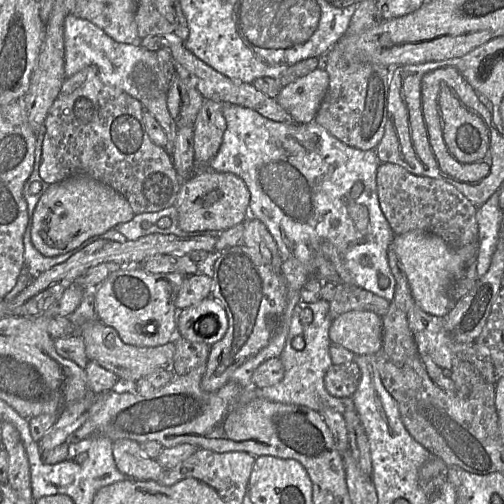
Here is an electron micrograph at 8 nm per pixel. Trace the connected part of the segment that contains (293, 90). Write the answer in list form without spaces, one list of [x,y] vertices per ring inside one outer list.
[[[321,67],[283,87],[277,96],[277,103],[292,116],[294,123],[310,123],[328,86],[329,75]]]

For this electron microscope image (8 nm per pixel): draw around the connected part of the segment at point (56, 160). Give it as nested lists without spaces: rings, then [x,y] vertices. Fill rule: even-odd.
[[[99,76],[89,79],[72,93],[60,93],[44,121],[45,134],[39,168],[41,178],[51,185],[72,176],[89,176],[126,198],[135,215],[175,206],[182,183],[173,166],[171,155],[149,138],[143,121],[144,110],[137,98],[105,84]]]

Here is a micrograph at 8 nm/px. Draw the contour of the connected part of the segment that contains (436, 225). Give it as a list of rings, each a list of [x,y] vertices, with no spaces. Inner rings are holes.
[[[389,162],[380,163],[376,182],[381,210],[395,236],[421,230],[441,237],[454,248],[477,243],[477,207],[452,184],[412,174],[402,166]]]

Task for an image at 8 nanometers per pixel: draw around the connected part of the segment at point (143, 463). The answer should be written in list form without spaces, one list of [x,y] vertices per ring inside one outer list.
[[[135,441],[114,442],[113,457],[117,469],[128,479],[158,482],[162,477],[163,468],[156,459],[146,457],[142,445]]]

